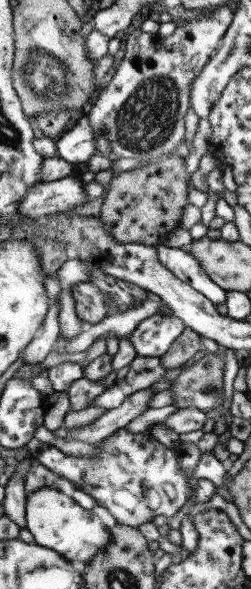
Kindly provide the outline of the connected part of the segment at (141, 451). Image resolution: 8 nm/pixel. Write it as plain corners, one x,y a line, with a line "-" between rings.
121,428
99,446
95,456
90,457
71,456
49,446
43,450
40,462
93,496
120,524
135,528
154,522
158,516
179,514
192,495
198,496
197,487
189,485
190,476
181,466
180,449
167,448
148,430
133,433

